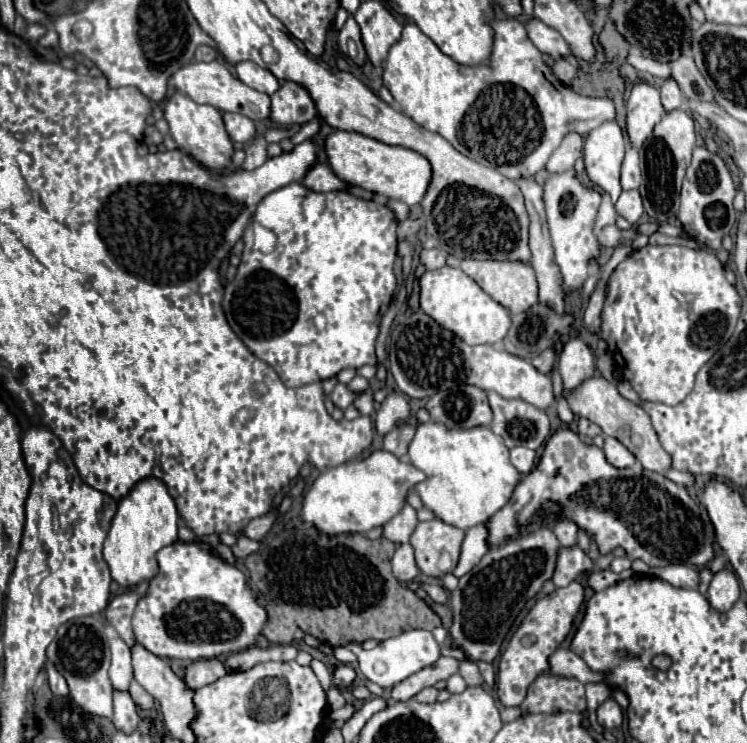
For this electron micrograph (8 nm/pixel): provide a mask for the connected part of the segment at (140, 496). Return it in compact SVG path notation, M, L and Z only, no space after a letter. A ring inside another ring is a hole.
M146 477L134 485L134 489L120 499L118 511L112 519L110 533L104 541L104 559L110 567L112 579L122 587L138 585L144 579L152 579L158 571L156 553L178 539L178 509L168 493L168 487L156 479Z

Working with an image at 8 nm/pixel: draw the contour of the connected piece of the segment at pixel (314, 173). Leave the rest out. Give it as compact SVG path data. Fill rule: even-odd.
M318 163L308 171L304 185L312 191L342 191L342 189L346 189L346 183L340 177L336 177L336 173L332 173L332 169L324 163Z

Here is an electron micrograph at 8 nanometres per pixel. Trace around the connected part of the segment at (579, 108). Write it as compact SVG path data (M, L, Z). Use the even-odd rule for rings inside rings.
M518 19L492 21L490 27L494 31L494 45L488 65L462 65L444 55L436 43L418 29L416 23L406 23L400 41L390 47L382 77L384 87L392 93L400 111L414 119L420 127L442 135L462 155L496 169L508 179L532 177L538 173L566 133L576 131L586 135L602 121L616 119L612 99L582 97L554 79L552 69L542 61L542 53L532 45L526 35L526 27Z

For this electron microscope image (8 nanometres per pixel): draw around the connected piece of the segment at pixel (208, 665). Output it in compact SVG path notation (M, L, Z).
M206 659L206 661L196 661L190 667L186 667L184 681L188 687L200 689L204 685L218 681L224 675L226 675L226 669L218 659Z

